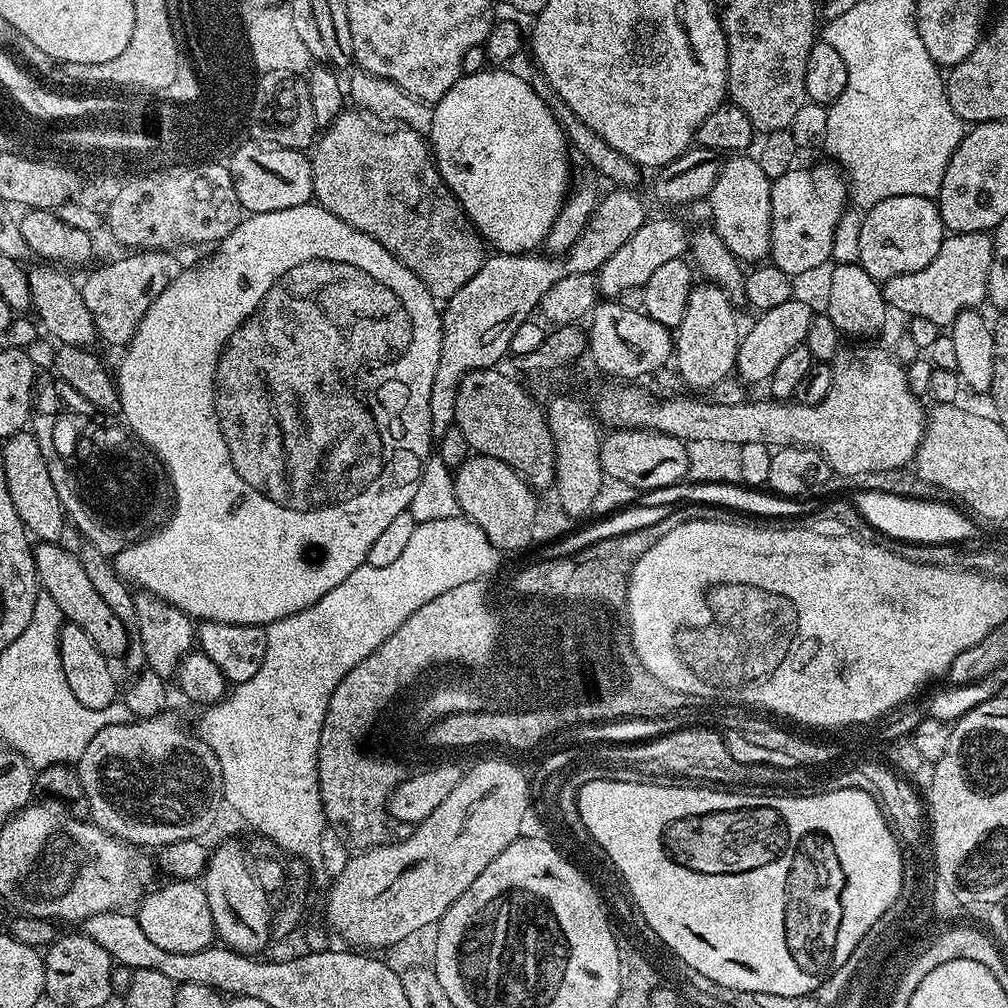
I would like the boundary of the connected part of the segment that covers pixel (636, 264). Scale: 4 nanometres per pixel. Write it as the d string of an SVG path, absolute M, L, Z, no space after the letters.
M672 218L647 219L596 273L601 295L605 299L616 300L627 289L644 286L663 263L681 259L687 253L689 244L690 234L682 223Z

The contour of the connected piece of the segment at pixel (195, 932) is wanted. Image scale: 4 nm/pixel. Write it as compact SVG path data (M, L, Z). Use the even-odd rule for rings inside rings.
M173 879L141 899L134 915L154 946L174 954L190 954L213 943L216 927L210 918L210 902L206 902L203 887L195 879Z

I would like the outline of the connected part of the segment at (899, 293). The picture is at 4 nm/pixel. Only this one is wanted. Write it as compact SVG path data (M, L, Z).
M958 232L945 235L942 246L938 250L938 258L930 262L930 266L922 266L922 270L914 270L914 274L898 274L894 278L883 281L882 287L887 307L894 313L905 312L905 317L926 318L941 326L950 326L958 314L979 309L988 298L988 279L992 265L992 238L988 232Z

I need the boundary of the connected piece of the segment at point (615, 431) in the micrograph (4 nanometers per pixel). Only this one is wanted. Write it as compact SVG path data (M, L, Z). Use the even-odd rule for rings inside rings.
M613 428L600 441L600 461L605 477L622 480L637 490L668 488L688 476L688 444L670 434L652 432L649 428Z

